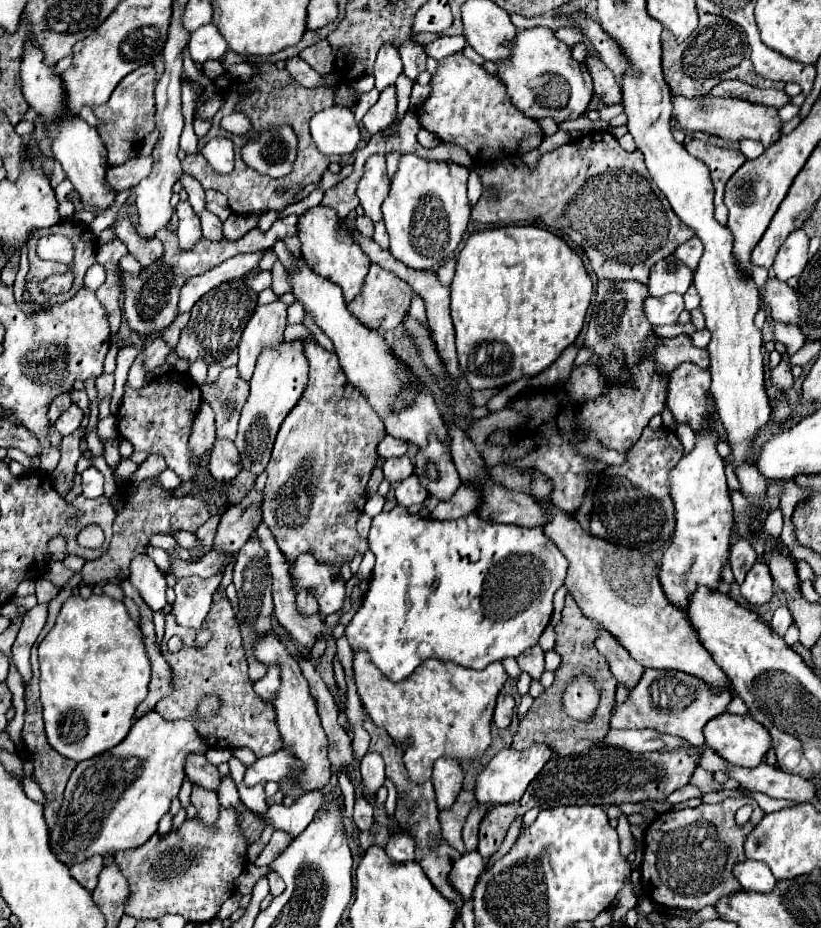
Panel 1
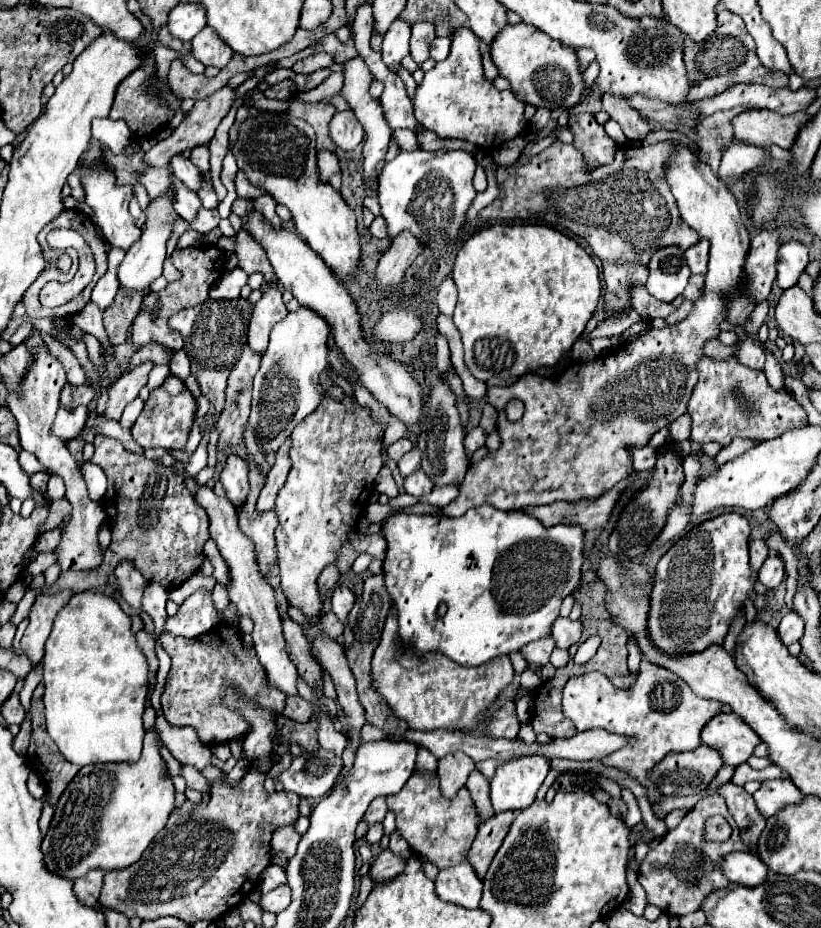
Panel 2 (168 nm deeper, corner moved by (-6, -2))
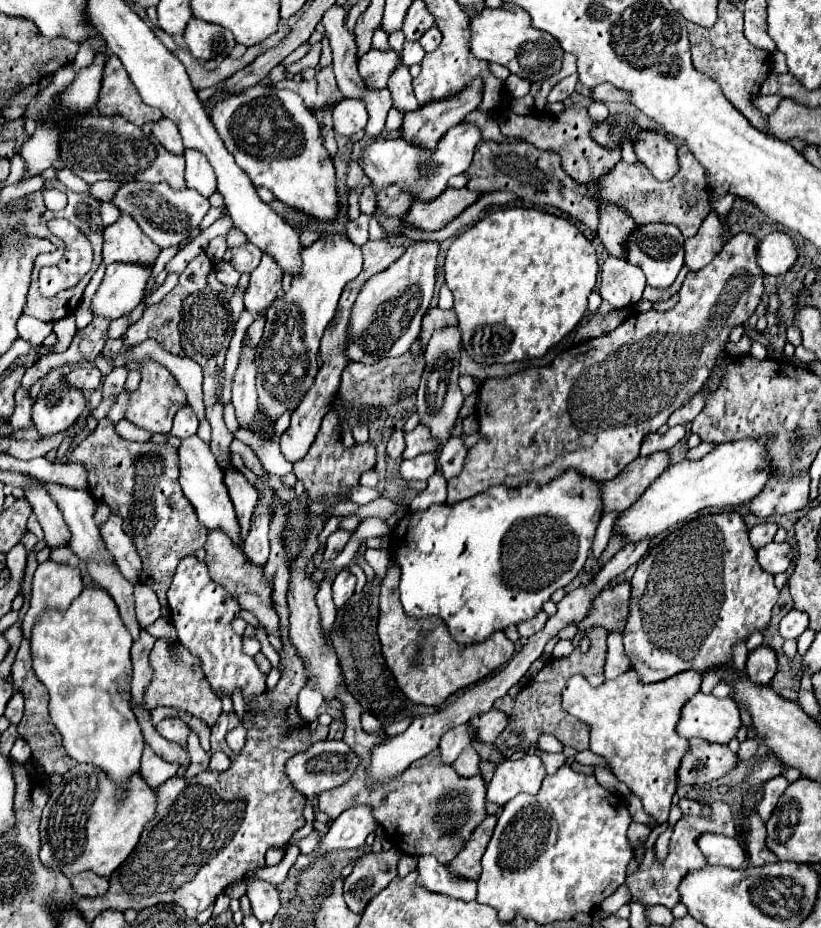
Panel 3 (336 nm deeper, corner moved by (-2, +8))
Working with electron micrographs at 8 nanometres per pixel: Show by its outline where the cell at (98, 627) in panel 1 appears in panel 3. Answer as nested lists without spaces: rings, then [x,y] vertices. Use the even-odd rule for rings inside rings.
[[[85,587],[67,611],[47,611],[31,635],[33,671],[49,691],[49,713],[53,725],[63,737],[63,747],[71,759],[101,767],[113,781],[123,783],[139,771],[143,751],[143,733],[135,721],[129,699],[129,681],[133,675],[131,665],[131,635],[127,633],[115,601],[101,587]]]

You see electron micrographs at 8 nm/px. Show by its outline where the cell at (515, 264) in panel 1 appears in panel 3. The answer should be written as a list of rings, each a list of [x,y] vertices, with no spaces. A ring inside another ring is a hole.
[[[511,207],[503,211],[495,211],[463,231],[449,247],[447,257],[445,257],[445,283],[453,293],[453,309],[457,311],[459,317],[459,329],[461,329],[461,339],[463,347],[469,353],[469,357],[479,363],[479,365],[493,365],[493,363],[513,363],[521,359],[533,359],[533,357],[543,357],[553,345],[557,345],[585,315],[587,311],[587,297],[594,290],[597,281],[597,254],[595,247],[587,241],[587,237],[567,219],[555,217],[551,213],[543,213],[537,209],[523,209],[523,207]]]

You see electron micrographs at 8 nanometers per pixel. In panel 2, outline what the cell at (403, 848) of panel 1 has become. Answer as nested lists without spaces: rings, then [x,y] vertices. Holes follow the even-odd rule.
[[[389,849],[381,851],[381,855],[375,859],[375,863],[371,865],[371,879],[373,883],[389,883],[393,881],[397,875],[401,875],[405,869],[405,859],[395,857]]]

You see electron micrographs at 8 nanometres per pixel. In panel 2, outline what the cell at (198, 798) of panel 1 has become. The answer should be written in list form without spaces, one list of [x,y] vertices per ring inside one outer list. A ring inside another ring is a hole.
[[[183,765],[183,773],[181,773],[181,775],[185,777],[187,787],[197,789],[197,791],[201,791],[201,793],[209,789],[209,781],[203,779],[203,775],[201,775],[195,767],[191,767],[191,765]]]

